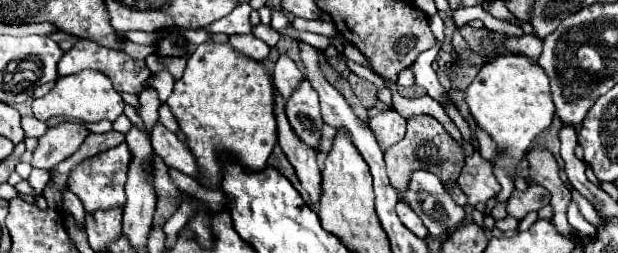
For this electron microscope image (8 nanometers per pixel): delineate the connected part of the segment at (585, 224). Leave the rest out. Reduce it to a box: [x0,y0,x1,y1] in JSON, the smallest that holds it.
[567,201,597,237]

